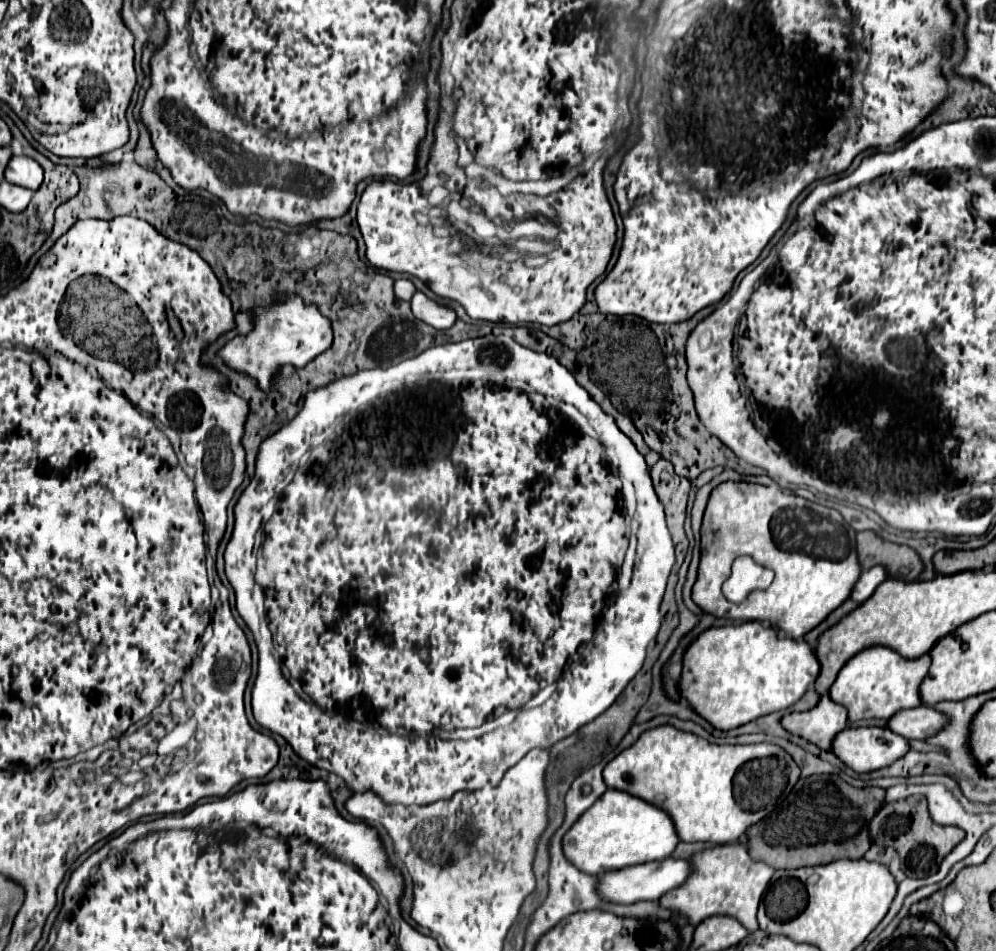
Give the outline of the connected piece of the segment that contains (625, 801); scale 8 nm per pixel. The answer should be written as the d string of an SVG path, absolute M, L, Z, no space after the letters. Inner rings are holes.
M607 790L563 836L563 852L579 870L603 876L605 872L669 858L679 842L675 824L665 810L621 790Z

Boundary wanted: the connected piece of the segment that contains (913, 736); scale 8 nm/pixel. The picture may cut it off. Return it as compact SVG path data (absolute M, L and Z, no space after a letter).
M921 706L913 710L903 710L899 716L889 720L889 728L907 740L925 740L939 732L947 724L947 716L939 714L933 706Z

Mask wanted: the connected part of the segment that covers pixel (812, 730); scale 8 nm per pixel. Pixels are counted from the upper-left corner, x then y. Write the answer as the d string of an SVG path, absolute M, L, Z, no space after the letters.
M825 694L813 710L783 716L783 726L823 750L833 750L835 736L849 726L849 714L845 706L833 702Z

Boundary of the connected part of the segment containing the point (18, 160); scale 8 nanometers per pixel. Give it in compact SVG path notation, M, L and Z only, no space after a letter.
M11 156L5 168L5 180L29 190L37 190L43 182L43 168L31 156Z

